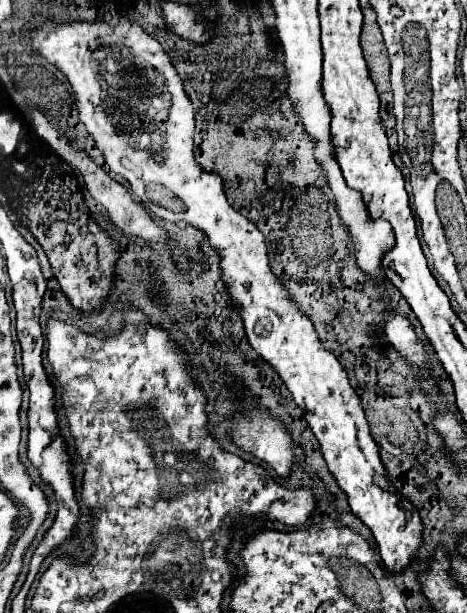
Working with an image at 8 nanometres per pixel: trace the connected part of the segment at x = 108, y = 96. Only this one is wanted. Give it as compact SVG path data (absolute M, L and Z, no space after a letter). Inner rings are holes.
M70 23L70 25L44 25L42 29L32 33L32 47L38 51L44 59L54 63L72 83L74 93L78 93L78 113L90 135L96 139L98 147L104 151L106 163L110 171L126 177L130 181L130 187L138 195L138 199L150 207L150 211L166 221L186 221L194 227L202 229L210 245L218 249L220 253L220 267L222 267L222 279L228 285L232 303L238 303L242 309L244 329L250 345L254 351L264 357L282 377L286 387L290 389L296 405L304 411L306 421L310 429L314 431L316 439L320 441L322 455L328 463L330 473L336 477L340 489L348 495L348 503L352 511L370 527L380 557L384 561L384 567L388 573L400 575L410 567L414 561L414 555L418 555L422 547L422 519L418 509L398 493L398 489L392 483L386 483L384 487L378 485L374 479L388 479L388 473L378 457L378 447L368 431L368 421L364 417L364 409L360 403L360 397L348 383L346 371L338 363L338 359L326 351L310 323L310 319L288 299L288 293L284 291L282 283L272 275L268 267L266 257L266 245L262 233L256 229L254 223L250 223L244 215L232 209L224 195L222 179L214 173L202 171L192 155L192 135L194 135L194 109L190 99L184 93L182 79L178 77L176 69L170 63L170 57L164 53L160 43L146 35L138 25L122 23L118 27L108 27L104 23ZM158 183L170 189L182 203L184 211L174 213L166 207L160 207L152 203L146 197L146 187Z

